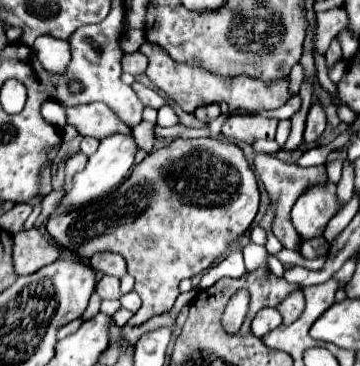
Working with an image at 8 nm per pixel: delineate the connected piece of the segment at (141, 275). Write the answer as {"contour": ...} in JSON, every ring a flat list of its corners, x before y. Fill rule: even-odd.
{"contour":[[215,137,175,139,167,147,151,151,141,165,113,193,101,197,93,205,85,205,65,215,51,215,45,229,51,239,69,249,81,261,89,261,95,253,119,253,127,261,129,275,135,279,135,291,141,295,141,309,127,325,143,325,149,317,169,311,179,295,181,279,189,279,215,265,229,243,243,235,259,209,259,187,243,151]]}

